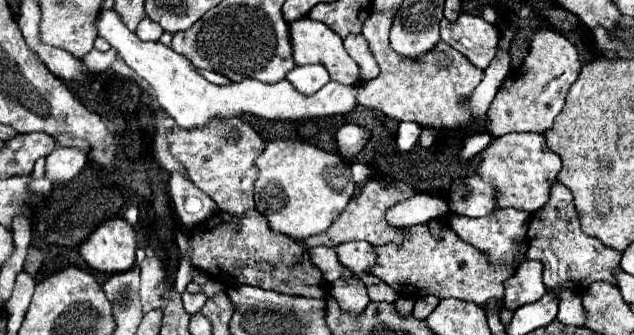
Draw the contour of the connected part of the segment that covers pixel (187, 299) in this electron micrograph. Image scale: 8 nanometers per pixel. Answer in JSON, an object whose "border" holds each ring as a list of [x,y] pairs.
{"border":[[[184,293],[182,295],[182,301],[184,301],[184,311],[188,315],[194,315],[194,313],[198,313],[202,309],[202,305],[206,303],[206,297],[202,297],[202,293],[196,293],[196,295]]]}

